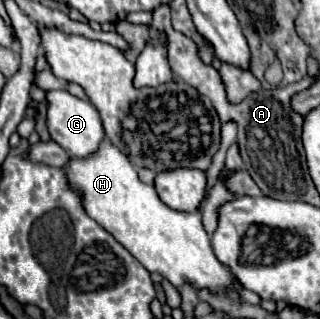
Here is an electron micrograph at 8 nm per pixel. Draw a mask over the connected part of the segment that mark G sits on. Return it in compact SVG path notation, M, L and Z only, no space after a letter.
M52 90L48 92L48 130L52 140L56 140L62 148L66 148L72 158L86 158L94 154L104 140L104 128L98 110L92 102L80 100L66 90Z

